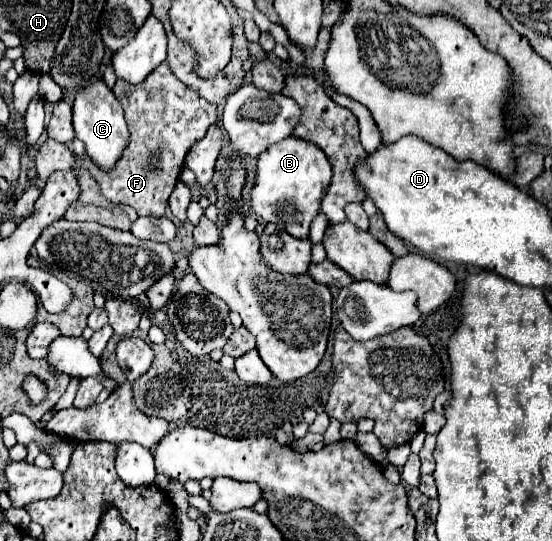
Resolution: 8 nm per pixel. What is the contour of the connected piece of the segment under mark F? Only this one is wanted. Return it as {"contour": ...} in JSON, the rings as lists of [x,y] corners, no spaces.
{"contour":[[[167,62],[157,66],[141,84],[131,86],[123,80],[117,80],[113,94],[125,110],[125,120],[131,132],[125,156],[121,156],[113,172],[105,174],[97,172],[97,168],[89,164],[87,156],[77,158],[77,164],[87,166],[107,200],[131,206],[139,216],[159,218],[165,214],[167,200],[179,180],[189,148],[207,134],[211,124],[215,124],[217,106],[209,104],[205,98],[197,96],[197,92],[177,80]]]}

